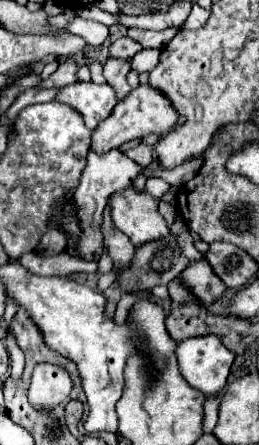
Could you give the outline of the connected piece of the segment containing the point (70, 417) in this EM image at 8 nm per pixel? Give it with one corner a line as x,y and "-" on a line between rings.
71,400
71,402
67,404
67,414
65,414
67,422
79,422
81,416
83,416
83,402

